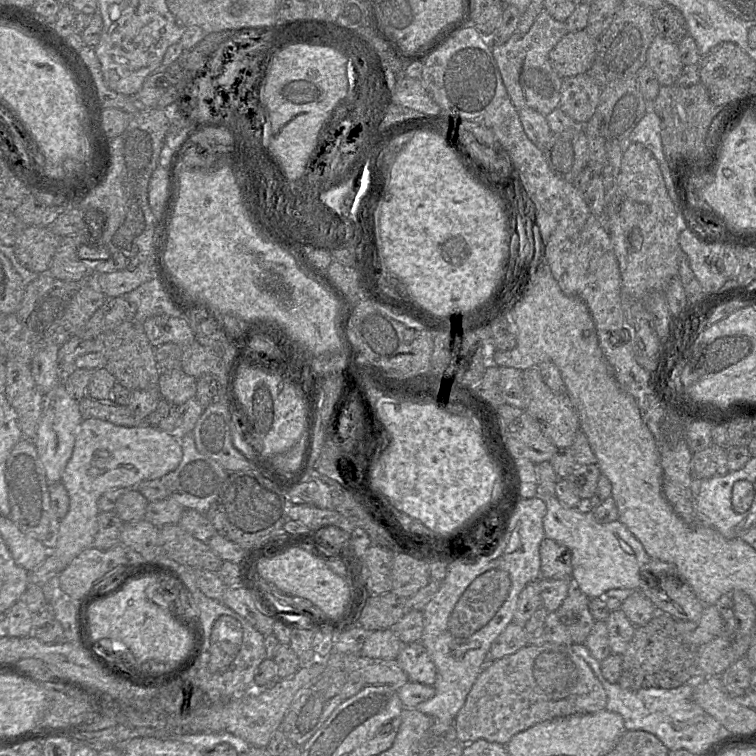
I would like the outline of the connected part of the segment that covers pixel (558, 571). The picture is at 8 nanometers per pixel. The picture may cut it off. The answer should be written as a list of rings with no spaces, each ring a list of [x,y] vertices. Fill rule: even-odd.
[[[544,537],[540,543],[539,552],[541,578],[571,580],[571,553],[566,546]]]

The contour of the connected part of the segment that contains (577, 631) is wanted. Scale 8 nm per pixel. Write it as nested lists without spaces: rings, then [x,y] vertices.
[[[572,585],[567,597],[556,610],[573,643],[584,644],[595,623],[589,610],[589,598]]]

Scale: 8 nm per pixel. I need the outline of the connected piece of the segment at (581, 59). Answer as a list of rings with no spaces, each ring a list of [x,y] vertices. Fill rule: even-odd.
[[[586,29],[568,32],[551,50],[549,60],[562,78],[568,78],[588,71],[596,48],[597,38]]]

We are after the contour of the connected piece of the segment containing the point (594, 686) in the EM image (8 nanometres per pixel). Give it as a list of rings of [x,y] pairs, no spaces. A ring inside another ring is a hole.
[[[551,642],[526,645],[514,654],[486,664],[455,718],[454,738],[462,745],[480,739],[507,745],[515,734],[537,723],[575,714],[595,713],[604,710],[606,704],[607,694],[601,682],[585,660],[575,654],[570,646]]]

